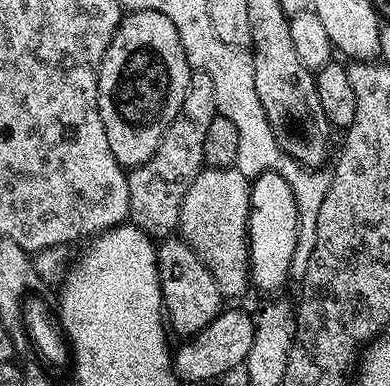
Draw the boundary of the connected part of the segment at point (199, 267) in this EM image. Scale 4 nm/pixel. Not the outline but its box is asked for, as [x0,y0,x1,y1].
[157,235,225,339]

